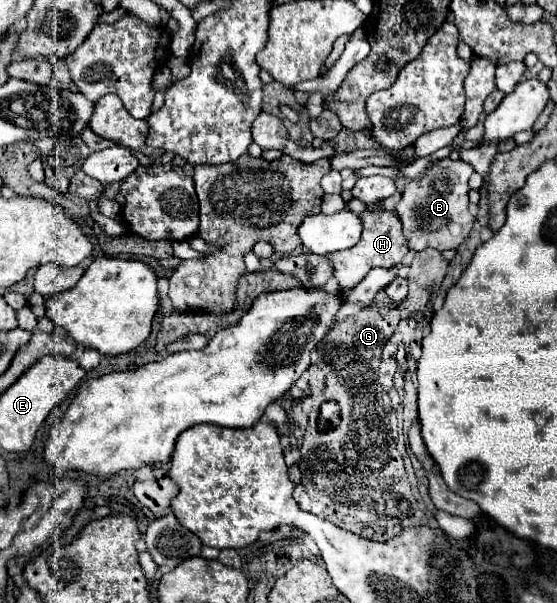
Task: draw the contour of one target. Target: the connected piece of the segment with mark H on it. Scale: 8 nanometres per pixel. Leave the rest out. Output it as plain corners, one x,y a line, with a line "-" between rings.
371,204
371,206
367,206
367,210
363,214
359,214
359,218
363,222
361,240
353,248
341,250
341,252
335,252
329,256
341,288
357,286
367,276
367,272
375,266
381,266
381,268
399,266
403,256
409,252
407,238
403,236
403,224
399,222
399,216
395,212
385,210
377,204

